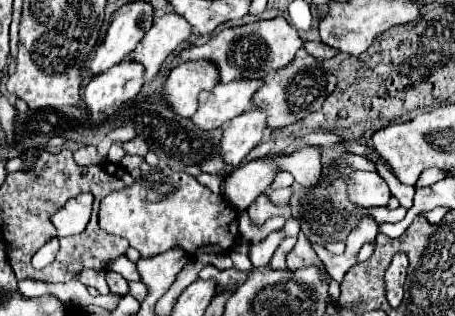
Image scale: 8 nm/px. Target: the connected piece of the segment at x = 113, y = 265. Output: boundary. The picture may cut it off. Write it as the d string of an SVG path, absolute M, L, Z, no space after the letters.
M117 257L117 259L111 259L107 261L105 265L105 271L115 271L119 273L121 277L125 277L127 281L139 281L139 273L135 269L135 263L131 263L127 257Z

